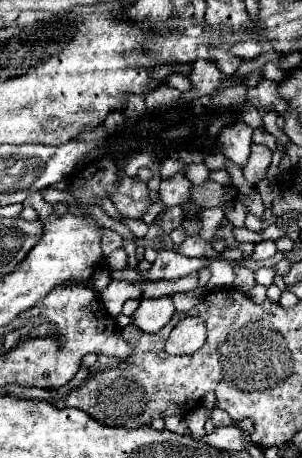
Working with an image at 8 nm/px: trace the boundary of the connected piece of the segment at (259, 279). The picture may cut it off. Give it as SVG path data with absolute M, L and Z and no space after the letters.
M260 268L255 272L255 280L257 284L270 287L274 284L275 272L271 268Z

